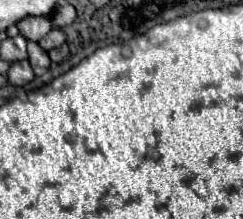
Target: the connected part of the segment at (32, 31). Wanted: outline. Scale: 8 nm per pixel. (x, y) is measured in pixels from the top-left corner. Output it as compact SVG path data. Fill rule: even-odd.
M25 17L23 21L17 23L17 27L19 27L21 35L29 41L39 41L53 29L53 25L47 17Z

